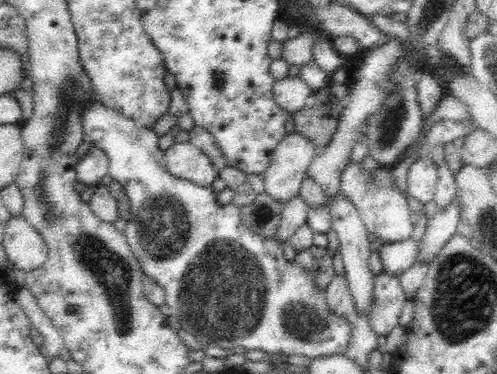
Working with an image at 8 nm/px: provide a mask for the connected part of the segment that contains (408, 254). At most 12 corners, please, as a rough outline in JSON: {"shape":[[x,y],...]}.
{"shape":[[417,242],[380,246],[383,271],[400,276],[416,263]]}

